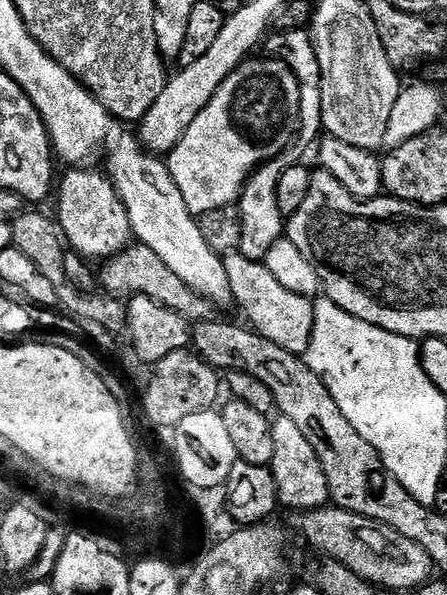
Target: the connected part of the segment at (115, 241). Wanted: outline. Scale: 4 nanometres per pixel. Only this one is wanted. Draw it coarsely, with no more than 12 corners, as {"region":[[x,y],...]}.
{"region":[[109,175],[61,177],[56,224],[82,256],[131,247],[129,216]]}

